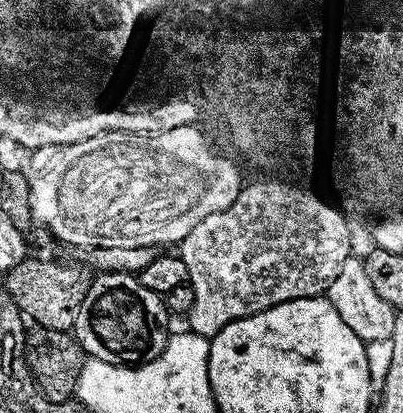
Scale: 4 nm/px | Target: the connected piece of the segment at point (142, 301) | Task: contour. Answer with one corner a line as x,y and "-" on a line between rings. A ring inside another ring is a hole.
99,273
92,280
89,291
85,295
85,303
81,303
81,315
77,319
73,333
79,346
88,358
104,361
110,365
144,365
147,361
157,359
161,351
165,351
167,340
171,338
172,318
167,312
164,298
160,294
149,291
145,283
141,283
133,273

